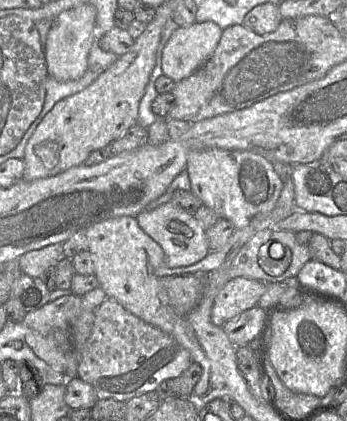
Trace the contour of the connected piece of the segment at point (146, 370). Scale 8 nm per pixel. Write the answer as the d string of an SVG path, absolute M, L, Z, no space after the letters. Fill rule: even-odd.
M107 297L96 309L94 324L92 328L92 332L87 339L82 351L79 354L79 363L77 370L77 377L90 384L95 391L98 400L113 398L118 401L126 402L133 397L156 391L158 386L165 380L170 378L178 378L184 371L188 369L188 367L192 363L192 359L190 353L183 348L171 335L163 332L162 330L146 323L142 319L138 318L136 315L129 312L125 309L121 304L119 304L116 300Z

